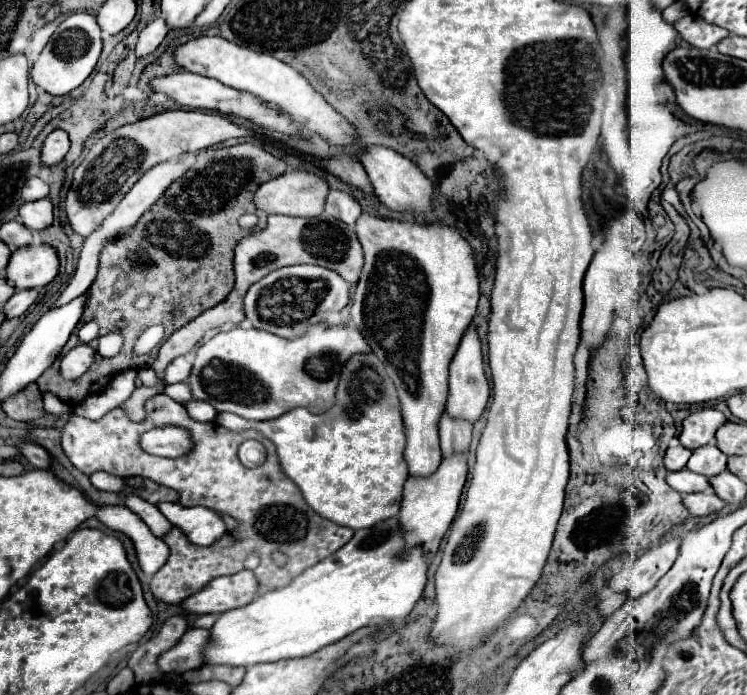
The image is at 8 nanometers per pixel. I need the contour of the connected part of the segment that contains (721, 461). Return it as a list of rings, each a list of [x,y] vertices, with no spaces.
[[[705,444],[693,450],[687,462],[687,470],[703,476],[717,476],[721,474],[721,470],[727,468],[725,464],[727,464],[727,456],[715,444]]]

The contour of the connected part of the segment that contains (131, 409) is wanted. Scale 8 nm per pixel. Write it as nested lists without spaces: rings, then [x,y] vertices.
[[[141,386],[141,388],[135,389],[135,394],[123,404],[123,410],[127,414],[129,420],[135,420],[135,422],[141,422],[145,418],[145,410],[143,410],[143,404],[145,400],[149,398],[149,388]]]

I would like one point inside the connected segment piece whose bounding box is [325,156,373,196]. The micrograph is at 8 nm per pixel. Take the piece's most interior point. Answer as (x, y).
(346, 169)

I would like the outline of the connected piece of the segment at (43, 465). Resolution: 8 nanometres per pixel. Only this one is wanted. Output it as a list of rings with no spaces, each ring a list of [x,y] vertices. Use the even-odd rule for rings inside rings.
[[[21,444],[19,450],[31,462],[33,468],[51,470],[51,456],[49,456],[49,452],[45,448],[41,448],[37,444]]]

